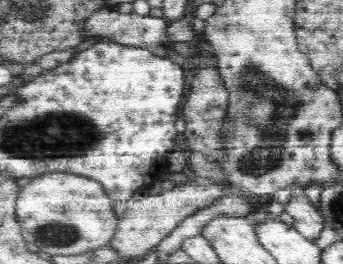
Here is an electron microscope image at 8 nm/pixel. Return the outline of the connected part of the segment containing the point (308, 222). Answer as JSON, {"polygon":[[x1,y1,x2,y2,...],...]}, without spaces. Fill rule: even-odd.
{"polygon":[[305,194,303,196,293,195,285,204,285,211,294,218,293,228,311,242,314,242,325,228,325,220,318,206,310,203]]}

